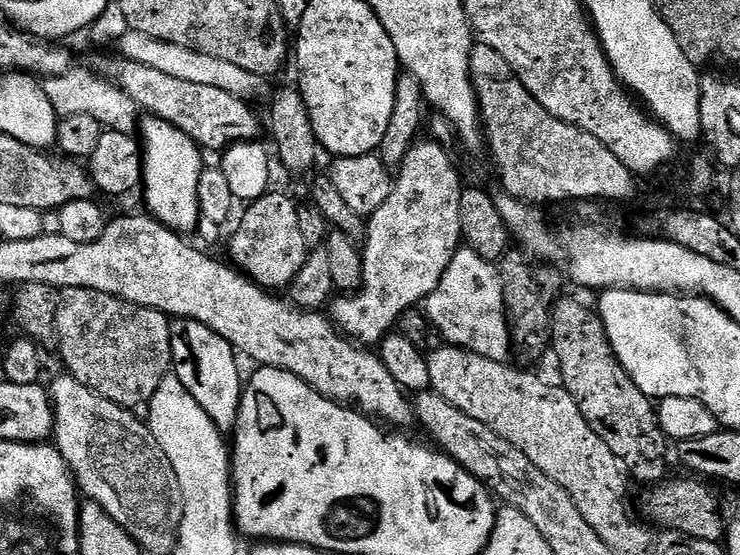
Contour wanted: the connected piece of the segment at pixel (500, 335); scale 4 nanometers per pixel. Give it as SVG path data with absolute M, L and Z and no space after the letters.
M462 246L454 254L442 282L426 301L426 319L433 329L440 331L445 345L464 348L467 352L482 354L482 358L507 361L512 352L508 333L508 319L504 313L504 295L500 274L495 263L483 260L474 250Z

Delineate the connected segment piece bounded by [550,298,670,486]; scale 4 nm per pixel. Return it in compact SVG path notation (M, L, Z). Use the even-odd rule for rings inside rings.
M561 298L557 300L552 310L552 342L551 355L556 355L556 364L560 367L559 383L578 402L578 410L582 410L582 418L590 422L590 430L614 450L614 454L626 469L627 475L643 486L663 484L669 479L668 456L670 460L670 441L668 436L660 429L660 419L656 413L657 405L652 397L642 394L638 386L634 386L634 378L626 374L622 362L614 354L610 346L610 338L606 334L604 324L600 321L599 311L587 308L576 300Z

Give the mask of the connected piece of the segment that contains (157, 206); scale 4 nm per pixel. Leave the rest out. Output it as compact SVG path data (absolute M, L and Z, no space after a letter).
M145 115L138 124L138 136L142 144L142 193L144 200L148 203L147 211L152 219L159 220L161 224L171 228L172 231L181 234L189 234L202 224L200 207L198 206L198 178L203 174L206 161L203 160L202 149L199 144L195 144L178 126L170 126L157 116Z

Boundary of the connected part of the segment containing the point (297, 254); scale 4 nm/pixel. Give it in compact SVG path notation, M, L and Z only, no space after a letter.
M276 190L247 205L244 217L240 220L240 229L232 236L228 248L232 251L231 263L248 279L253 280L265 290L287 289L292 279L302 270L309 250L298 228L297 202Z

